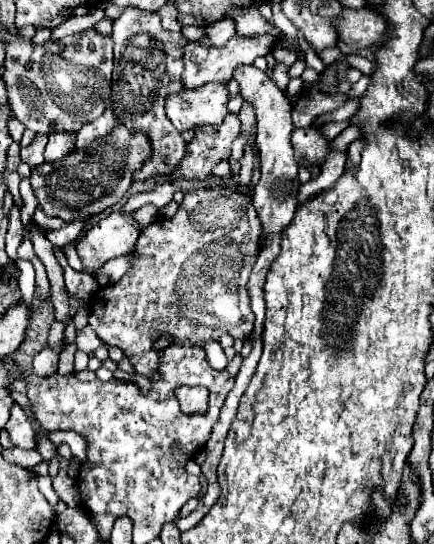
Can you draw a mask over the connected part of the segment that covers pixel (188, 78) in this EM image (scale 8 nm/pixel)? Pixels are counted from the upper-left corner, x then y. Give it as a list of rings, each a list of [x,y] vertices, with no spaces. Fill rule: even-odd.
[[[204,35],[198,41],[192,41],[184,47],[184,71],[182,71],[182,85],[184,89],[202,87],[206,83],[228,83],[232,79],[232,73],[238,65],[252,65],[252,61],[260,55],[268,55],[272,37],[254,37],[254,39],[240,39],[234,35],[228,45],[214,47],[208,37]]]

